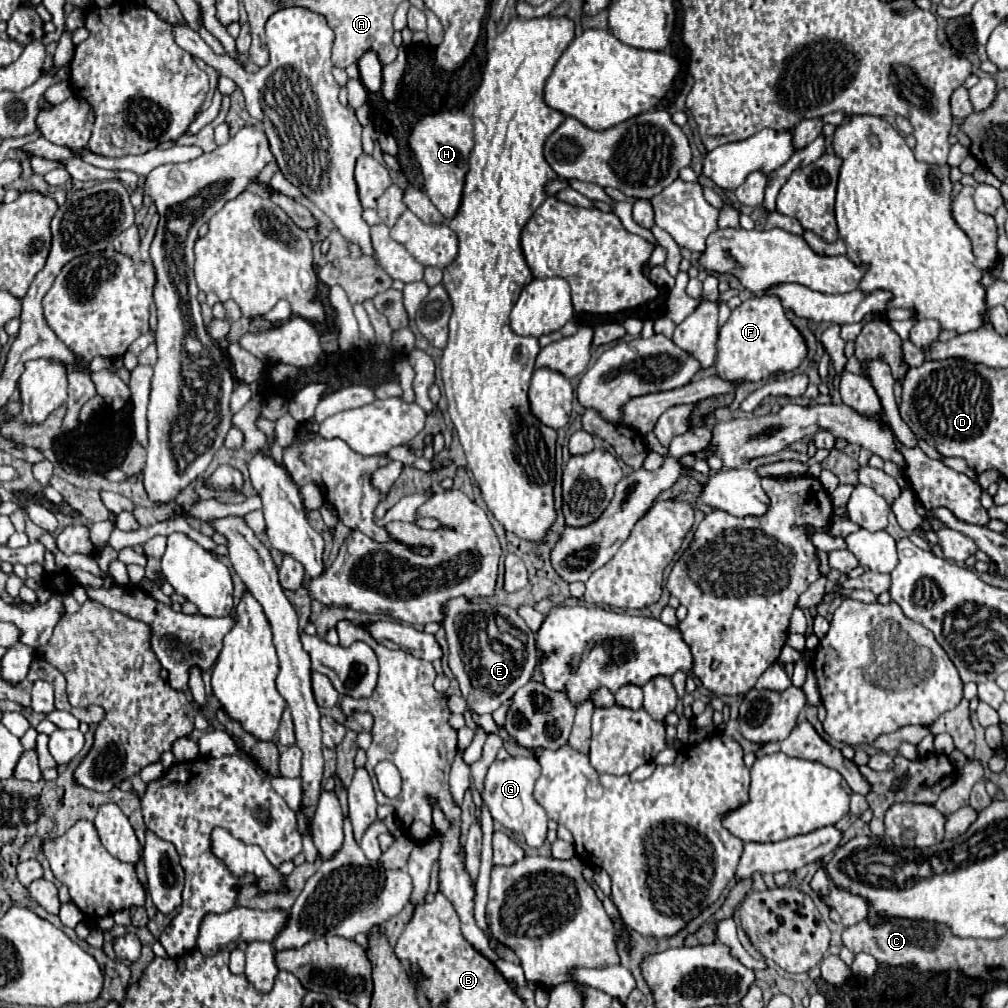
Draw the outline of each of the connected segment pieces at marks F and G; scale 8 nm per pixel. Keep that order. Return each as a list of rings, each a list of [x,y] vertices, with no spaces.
[[[755,296],[737,306],[731,312],[729,320],[719,328],[715,368],[717,374],[723,376],[723,380],[731,380],[733,384],[759,382],[777,372],[795,370],[805,356],[807,356],[805,340],[785,316],[779,298]]]
[[[515,756],[501,762],[495,760],[489,766],[489,772],[485,776],[485,790],[481,794],[493,820],[509,828],[517,838],[517,842],[529,844],[533,848],[539,848],[547,836],[547,814],[543,812],[543,808],[539,808],[539,804],[535,804],[533,798],[533,790],[539,774],[541,774],[541,764],[533,756]]]

